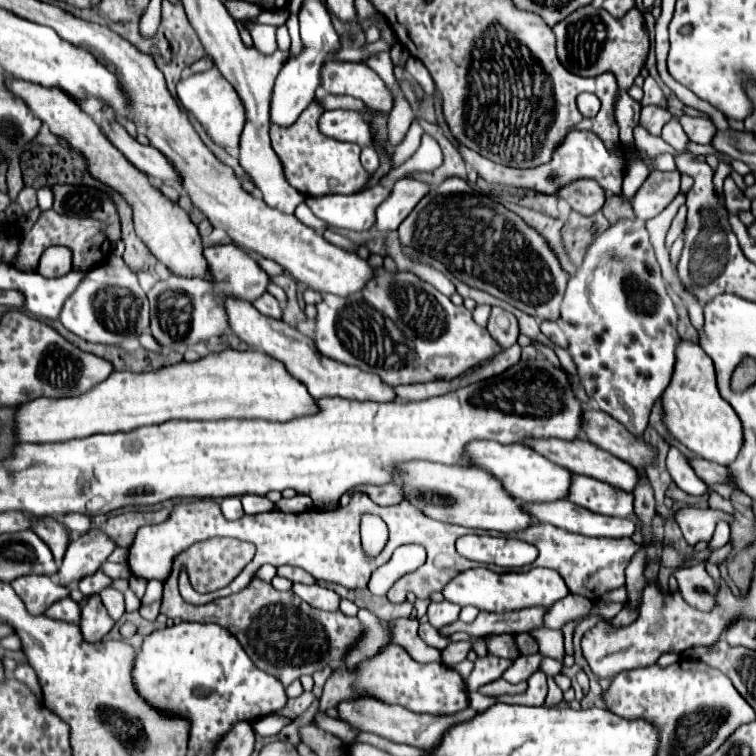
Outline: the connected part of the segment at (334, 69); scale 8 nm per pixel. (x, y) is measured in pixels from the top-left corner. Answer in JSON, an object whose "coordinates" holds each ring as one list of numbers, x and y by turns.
{"coordinates":[[326,60,322,64,320,86,330,94,348,94,360,98,374,110,388,112,392,106,392,96,384,82,366,64]]}

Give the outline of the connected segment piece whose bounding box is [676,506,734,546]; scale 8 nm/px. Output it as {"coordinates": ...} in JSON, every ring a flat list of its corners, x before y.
{"coordinates":[[684,506,676,512,684,512,684,518,686,518,686,530,684,530,684,538,688,544,696,544,700,540,706,540,710,542,712,534,714,534,714,528,718,522,726,522,726,524,732,524,734,522,734,516,728,514,728,512,722,512,722,510,712,510,712,508,690,508,690,506]]}

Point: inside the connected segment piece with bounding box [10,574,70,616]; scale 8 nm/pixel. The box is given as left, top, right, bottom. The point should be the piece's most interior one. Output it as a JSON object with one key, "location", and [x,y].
{"location":[37,592]}

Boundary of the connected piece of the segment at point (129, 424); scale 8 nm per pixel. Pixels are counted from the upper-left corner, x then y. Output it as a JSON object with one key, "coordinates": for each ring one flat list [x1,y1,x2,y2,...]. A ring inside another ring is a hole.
{"coordinates":[[224,350,218,354,206,354,204,358,196,360,196,362,178,362,178,364,170,364,164,366,160,370,152,370,152,372,114,372,110,374,108,380,104,380,102,384,98,384,94,390,86,392,84,396,76,396,76,398,36,398,32,402,22,404,16,410,14,416,14,436,18,442,34,442,34,444,44,444,44,442,62,442,62,440,72,440,72,438,86,438,92,434,108,434,108,432,130,432,138,426,146,426,146,424,162,424,168,420,222,420,222,418,264,418,264,420,274,420,274,422,288,422,292,418,300,418,300,416,310,416,318,410,316,400,308,394,306,386,292,378,292,374,286,370,286,366,282,362,278,362,276,358,270,358,268,354,256,352,256,350,246,350,246,352,238,352,238,350]]}

